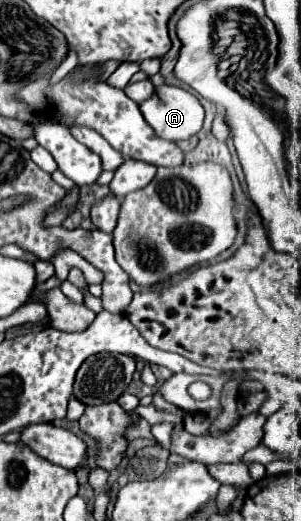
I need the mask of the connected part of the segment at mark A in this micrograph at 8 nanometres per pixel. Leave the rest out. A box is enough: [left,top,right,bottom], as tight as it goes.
[139,85,205,141]

